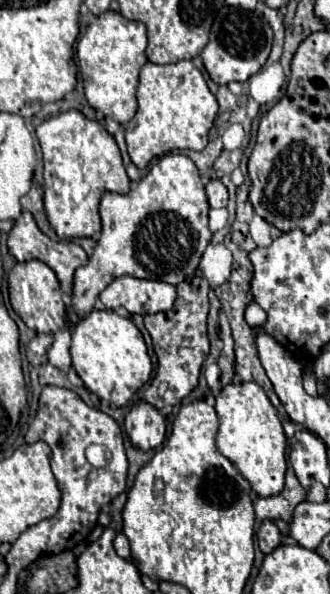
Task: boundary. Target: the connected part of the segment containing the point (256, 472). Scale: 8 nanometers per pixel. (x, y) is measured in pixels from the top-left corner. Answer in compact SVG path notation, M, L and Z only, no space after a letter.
M230 383L216 395L216 413L220 419L216 447L242 473L260 497L272 497L284 487L286 473L286 437L278 411L256 383Z

